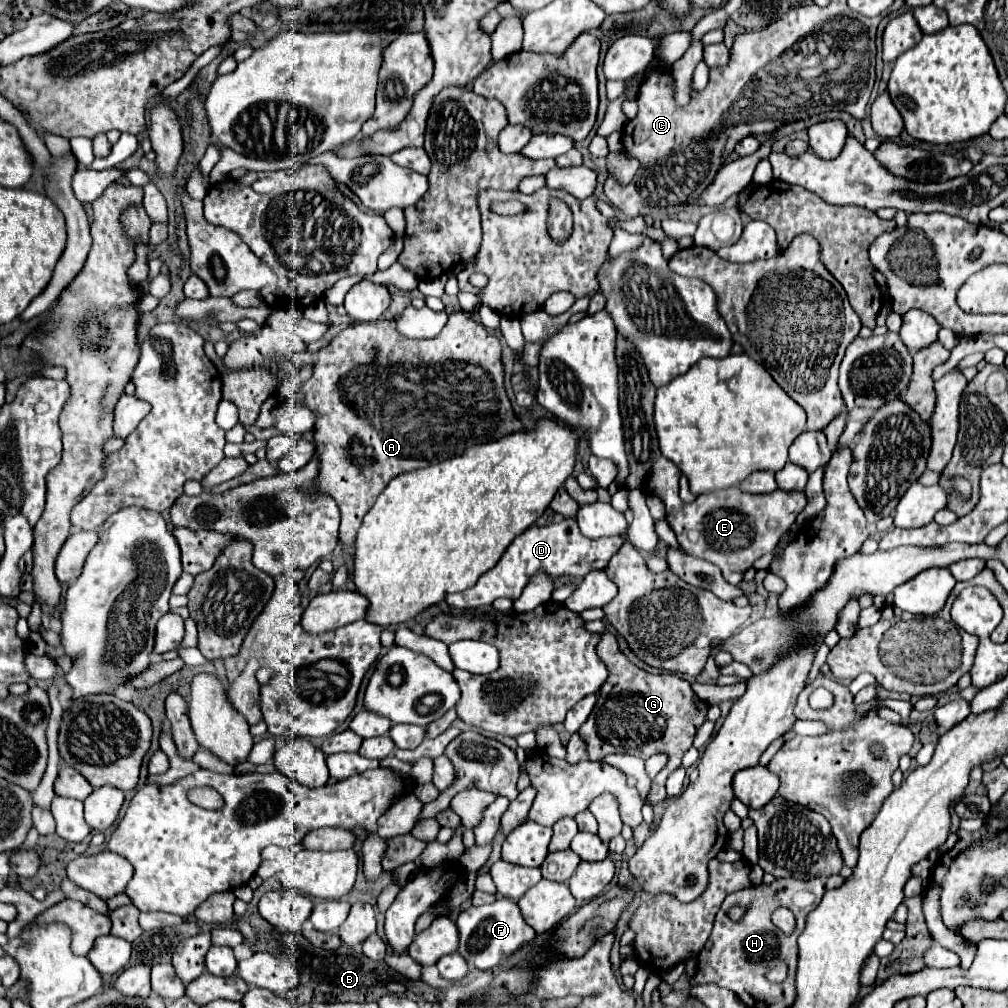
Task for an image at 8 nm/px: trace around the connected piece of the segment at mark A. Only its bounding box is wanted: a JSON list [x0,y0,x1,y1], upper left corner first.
[221,309,523,555]

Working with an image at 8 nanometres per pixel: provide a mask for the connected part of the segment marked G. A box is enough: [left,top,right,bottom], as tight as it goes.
[579,633,709,806]

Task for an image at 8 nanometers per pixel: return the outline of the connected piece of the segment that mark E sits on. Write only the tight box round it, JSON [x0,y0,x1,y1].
[645,457,807,585]

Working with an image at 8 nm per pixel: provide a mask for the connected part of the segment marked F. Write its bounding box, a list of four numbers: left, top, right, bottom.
[457,897,535,969]

